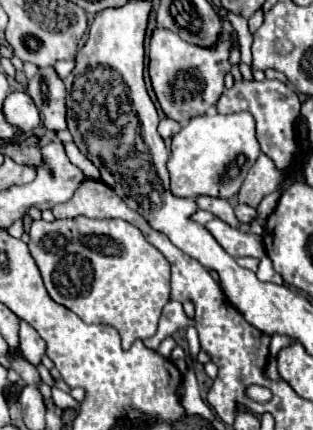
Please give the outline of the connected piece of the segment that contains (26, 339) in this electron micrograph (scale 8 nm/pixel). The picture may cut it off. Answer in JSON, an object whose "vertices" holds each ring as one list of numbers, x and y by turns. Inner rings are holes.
{"vertices":[[20,322,20,348,32,364,40,364,46,356,46,344,40,334,26,322]]}

